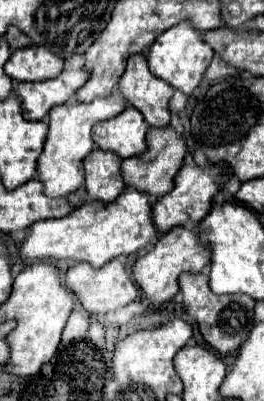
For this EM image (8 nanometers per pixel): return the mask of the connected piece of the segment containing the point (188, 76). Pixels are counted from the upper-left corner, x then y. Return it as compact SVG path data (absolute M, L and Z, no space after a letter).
M181 22L181 24L169 28L167 32L159 34L155 38L153 46L147 52L147 66L149 66L153 76L165 80L173 88L177 88L183 94L191 96L193 90L201 84L203 74L205 74L205 70L207 70L213 56L215 56L215 52L213 52L213 48L209 44L203 42L201 32L193 30L189 22L185 22L185 24Z

